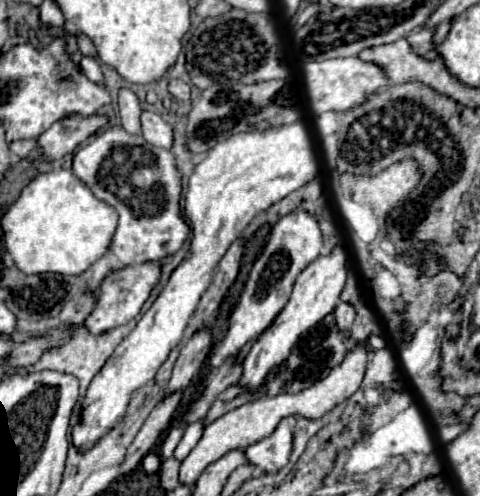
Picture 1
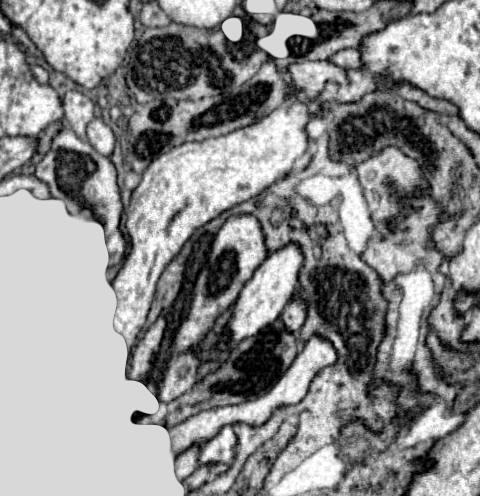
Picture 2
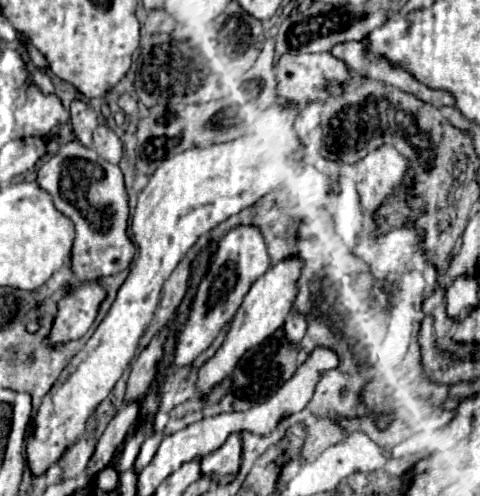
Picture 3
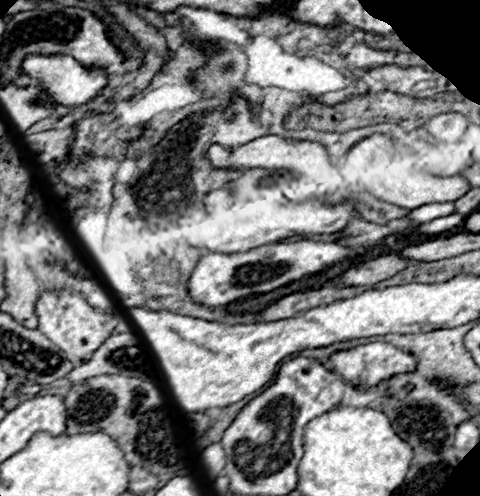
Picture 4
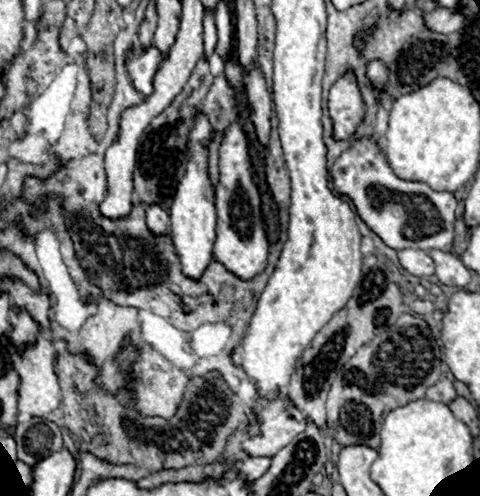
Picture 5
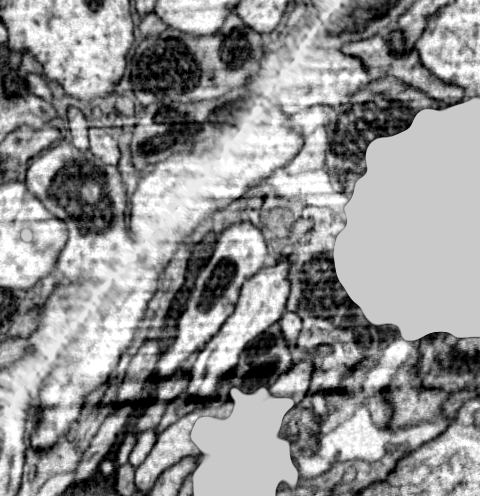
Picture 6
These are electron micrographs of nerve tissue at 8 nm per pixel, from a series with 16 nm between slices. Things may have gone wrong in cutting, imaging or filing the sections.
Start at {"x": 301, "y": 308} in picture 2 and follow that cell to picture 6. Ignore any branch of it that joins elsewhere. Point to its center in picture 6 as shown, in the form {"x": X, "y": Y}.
{"x": 292, "y": 323}

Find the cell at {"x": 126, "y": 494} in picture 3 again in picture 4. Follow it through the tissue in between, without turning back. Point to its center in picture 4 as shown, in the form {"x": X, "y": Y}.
{"x": 466, "y": 204}

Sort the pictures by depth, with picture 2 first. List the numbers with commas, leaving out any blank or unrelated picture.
2, 5, 3, 4, 1, 6

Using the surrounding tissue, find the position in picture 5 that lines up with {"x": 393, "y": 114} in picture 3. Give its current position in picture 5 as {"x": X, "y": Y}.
{"x": 182, "y": 442}

